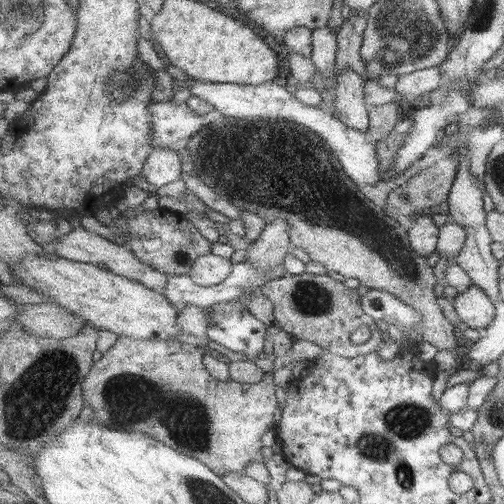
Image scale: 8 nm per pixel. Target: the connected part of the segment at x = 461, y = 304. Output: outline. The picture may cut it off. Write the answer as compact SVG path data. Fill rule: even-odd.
M475 284L467 292L459 294L453 303L462 322L470 328L487 329L497 316L497 310L490 295Z

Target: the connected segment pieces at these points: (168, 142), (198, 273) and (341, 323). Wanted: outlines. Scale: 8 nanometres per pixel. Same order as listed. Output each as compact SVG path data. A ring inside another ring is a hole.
M171 100L151 104L149 111L153 115L153 150L159 147L186 148L194 134L209 122L205 116L197 115L187 103L179 106Z
M209 253L195 261L189 276L201 286L217 286L232 275L233 269L230 259Z
M287 272L263 283L259 292L273 303L273 324L292 335L294 340L313 342L332 354L351 359L368 356L383 345L381 330L377 328L375 319L363 310L362 296L357 289L347 288L326 274ZM361 326L369 327L372 336L365 344L356 345L351 342L351 334Z

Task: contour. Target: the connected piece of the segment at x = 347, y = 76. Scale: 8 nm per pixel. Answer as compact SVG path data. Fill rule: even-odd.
M347 69L338 77L338 85L333 94L333 107L335 118L347 126L369 134L370 110L365 104L365 84L363 76Z

